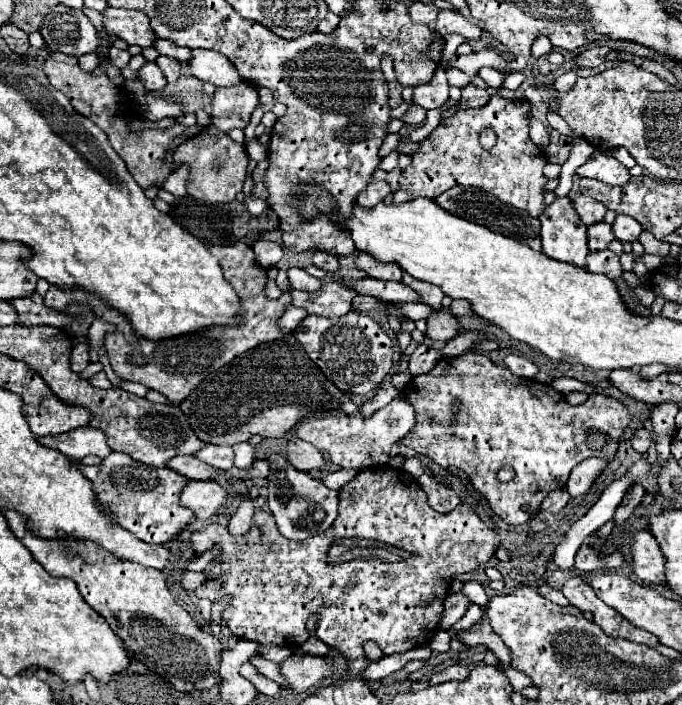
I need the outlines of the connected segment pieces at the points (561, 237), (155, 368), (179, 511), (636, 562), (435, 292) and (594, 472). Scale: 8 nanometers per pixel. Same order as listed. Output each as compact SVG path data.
M569 197L555 199L539 217L543 253L555 261L585 267L587 225L579 219Z
M202 241L202 243L207 245L207 249L219 259L219 265L225 273L225 279L231 281L237 295L241 297L243 325L237 329L211 327L199 335L175 337L175 339L167 339L167 341L147 341L147 339L139 339L133 333L129 321L123 315L119 315L111 307L105 307L101 301L97 301L97 297L93 297L90 293L85 293L79 289L63 290L53 285L53 287L49 287L43 301L47 307L57 309L61 313L65 313L66 307L75 301L88 304L96 317L115 325L115 331L105 335L105 349L107 349L107 355L109 355L109 361L111 361L115 375L125 379L125 381L135 381L135 383L145 385L147 389L159 391L161 395L167 397L167 401L171 405L179 405L209 373L227 365L227 361L231 361L233 357L237 357L237 355L241 355L241 353L245 353L245 351L249 351L261 343L279 341L287 335L279 327L277 321L283 317L285 309L291 305L291 295L287 293L287 295L281 295L279 299L267 299L265 287L267 287L269 277L267 277L267 271L257 263L253 249L245 243L235 243L229 247L209 245L207 241Z
M111 453L95 467L87 467L75 461L71 463L93 483L97 501L109 513L111 521L131 531L145 543L151 543L151 545L167 543L175 535L179 535L179 531L183 531L189 525L189 521L195 519L195 515L189 509L179 505L179 493L185 487L187 479L171 471L169 467L155 469L123 453Z
M635 531L629 565L641 581L665 583L665 557L649 531Z
M407 273L403 275L401 283L403 283L403 285L409 285L413 291L419 293L419 303L425 303L425 305L429 305L429 307L433 307L433 309L441 309L441 299L443 299L445 295L443 295L443 291L441 291L439 287L435 287L435 285L431 285L431 283L425 283L425 281L417 281L417 279L413 279L413 277L407 275Z
M589 457L585 461L581 461L579 465L575 465L575 469L571 471L571 477L567 481L567 491L571 493L571 497L581 497L589 491L589 487L593 485L595 477L605 469L605 459L599 457Z

